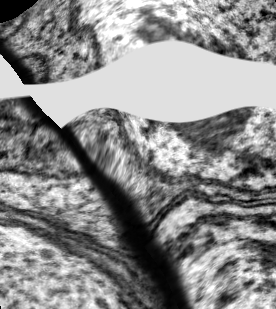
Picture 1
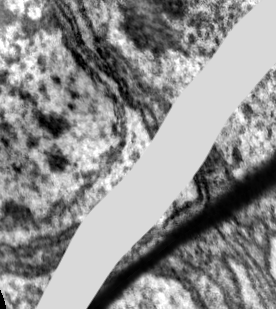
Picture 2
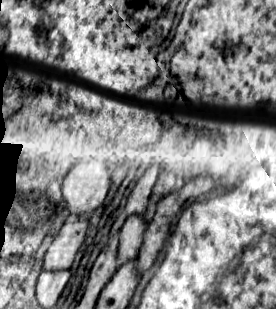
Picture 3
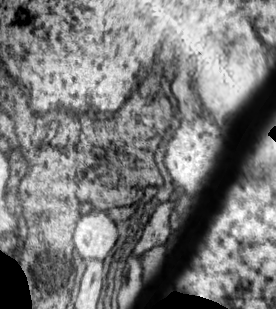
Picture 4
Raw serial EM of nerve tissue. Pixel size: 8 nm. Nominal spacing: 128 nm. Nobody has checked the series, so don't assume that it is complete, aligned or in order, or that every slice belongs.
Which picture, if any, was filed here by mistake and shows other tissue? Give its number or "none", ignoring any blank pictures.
none

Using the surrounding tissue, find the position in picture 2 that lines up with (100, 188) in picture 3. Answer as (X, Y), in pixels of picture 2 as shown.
(264, 255)

